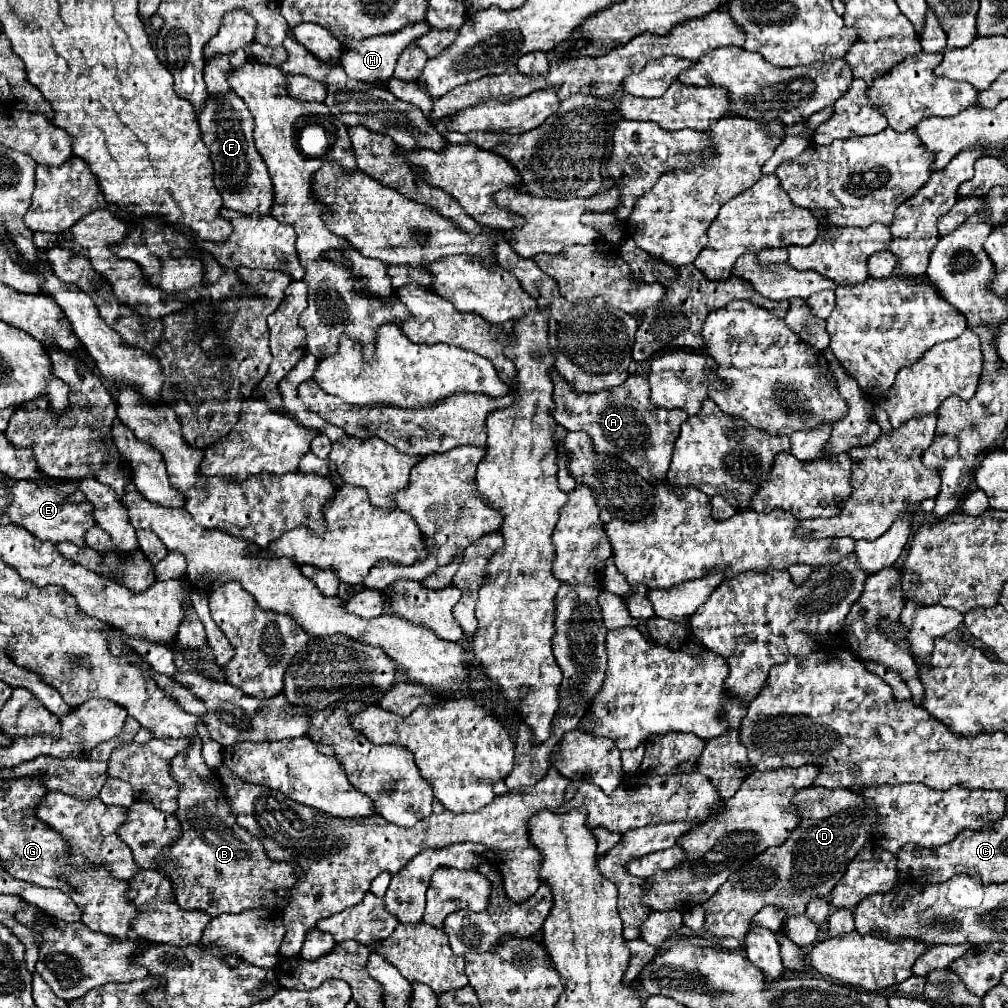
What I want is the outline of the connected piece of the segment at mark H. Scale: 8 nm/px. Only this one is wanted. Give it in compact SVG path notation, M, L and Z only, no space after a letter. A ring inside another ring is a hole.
M424 21L424 23L418 23L418 25L408 25L406 29L400 29L398 33L388 33L388 35L378 35L378 37L354 41L344 49L342 69L346 71L346 75L350 79L358 79L358 81L364 81L364 83L370 83L370 85L386 87L386 81L392 77L396 59L400 57L404 47L408 47L414 39L418 39L420 35L424 35L428 31L430 31L430 25Z

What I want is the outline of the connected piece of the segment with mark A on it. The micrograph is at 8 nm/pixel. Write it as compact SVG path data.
M556 371L552 373L552 381L554 381L554 395L552 395L552 399L556 403L556 409L552 411L552 417L560 425L564 425L570 431L586 431L592 437L594 451L598 455L622 457L646 481L662 483L666 479L666 471L670 467L674 443L676 443L676 437L680 433L680 423L688 417L686 411L682 411L682 409L662 409L662 407L654 405L650 401L648 381L642 375L630 375L622 385L618 385L614 389L602 389L602 393L574 393L574 389L570 389L570 383L564 381L564 377L558 377Z

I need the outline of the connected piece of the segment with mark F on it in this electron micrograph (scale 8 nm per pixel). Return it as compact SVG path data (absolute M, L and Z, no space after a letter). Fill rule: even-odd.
M228 91L226 95L218 97L208 97L198 123L204 143L210 149L210 159L214 163L214 185L222 195L224 207L246 215L270 213L274 199L272 181L264 159L254 147L254 121L244 101L234 91Z

